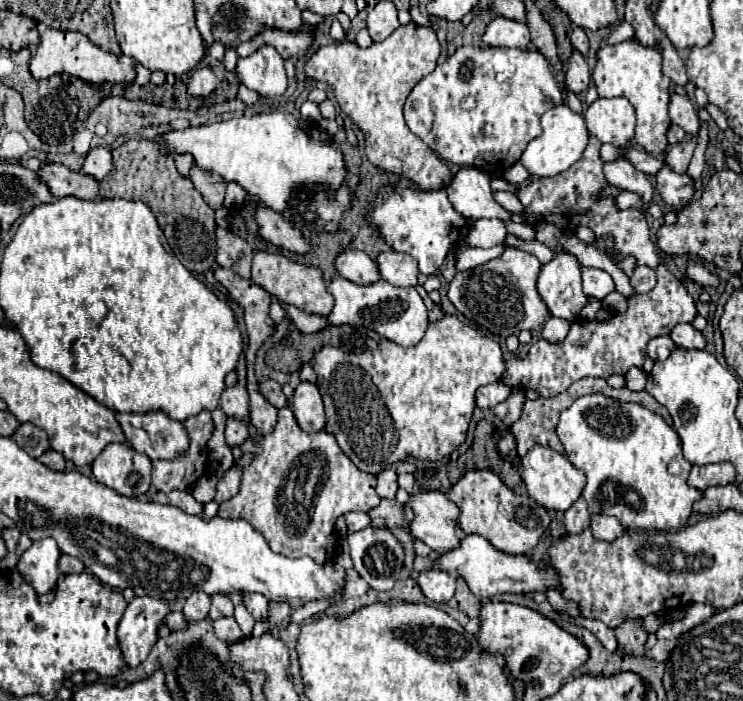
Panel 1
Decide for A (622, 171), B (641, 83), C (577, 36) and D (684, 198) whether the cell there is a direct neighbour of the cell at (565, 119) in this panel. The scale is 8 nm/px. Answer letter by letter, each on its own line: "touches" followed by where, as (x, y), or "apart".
A: apart
B: apart
C: apart
D: apart

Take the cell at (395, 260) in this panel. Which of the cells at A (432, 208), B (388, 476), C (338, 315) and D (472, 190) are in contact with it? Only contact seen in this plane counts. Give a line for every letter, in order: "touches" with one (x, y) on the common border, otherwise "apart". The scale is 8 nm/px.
A: touches (411, 256)
B: apart
C: touches (396, 285)
D: apart

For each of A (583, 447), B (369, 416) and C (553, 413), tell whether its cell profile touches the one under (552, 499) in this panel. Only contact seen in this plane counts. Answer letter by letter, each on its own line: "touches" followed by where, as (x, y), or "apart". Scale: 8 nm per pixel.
A: touches (577, 468)
B: apart
C: touches (543, 445)

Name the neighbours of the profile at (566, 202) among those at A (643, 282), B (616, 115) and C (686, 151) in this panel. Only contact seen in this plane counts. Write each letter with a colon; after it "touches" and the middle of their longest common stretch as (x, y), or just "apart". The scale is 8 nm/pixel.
A: touches (647, 266)
B: touches (597, 138)
C: apart

